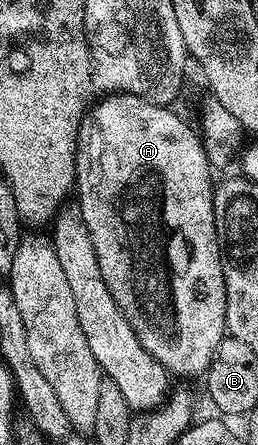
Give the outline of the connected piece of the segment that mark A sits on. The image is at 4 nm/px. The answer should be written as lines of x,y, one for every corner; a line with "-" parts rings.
108,93
97,103
93,102
84,113
80,123
80,132
76,142
76,186
75,198
82,213
82,221
86,221
86,229
90,229
90,241
94,241
94,253
98,257
98,269
102,269
102,281
106,281
106,289
110,289
110,297
124,311
126,321
130,321
130,329
142,341
142,349
150,353
173,376
203,376
212,363
218,345
226,338
226,287
224,274
220,264
220,241
216,237
216,218
214,217
213,172
208,165
208,157
204,153
201,138
192,132
187,121
172,112
171,106
163,103
151,103
141,95
121,95

